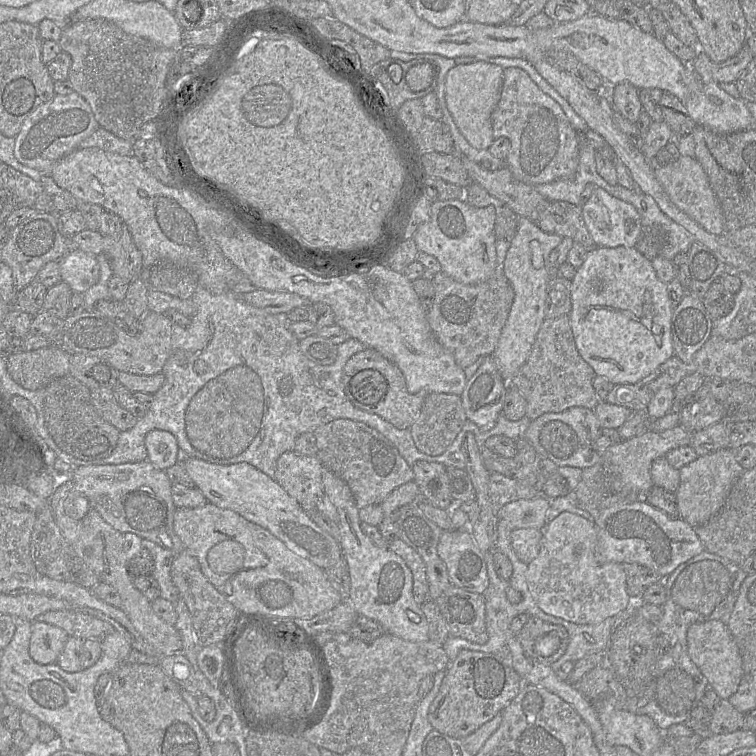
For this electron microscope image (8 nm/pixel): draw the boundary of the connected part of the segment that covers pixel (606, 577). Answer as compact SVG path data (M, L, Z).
M562 512L545 525L540 552L528 564L526 571L528 589L545 613L576 624L598 624L609 617L616 616L634 603L627 590L627 577L622 564L597 561L596 545L595 522L588 521L577 514Z

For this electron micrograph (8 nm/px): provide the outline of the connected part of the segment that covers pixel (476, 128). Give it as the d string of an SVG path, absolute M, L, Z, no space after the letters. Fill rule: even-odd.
M485 61L456 65L446 74L448 110L459 131L477 149L489 149L494 140L491 115L500 99L503 77L502 67Z

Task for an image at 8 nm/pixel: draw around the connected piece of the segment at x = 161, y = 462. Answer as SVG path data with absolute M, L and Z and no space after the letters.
M159 429L149 431L145 437L145 446L147 460L163 471L181 458L177 440L169 431Z

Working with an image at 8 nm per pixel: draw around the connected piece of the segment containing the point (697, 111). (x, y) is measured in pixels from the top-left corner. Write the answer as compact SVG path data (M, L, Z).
M703 83L701 91L691 94L684 106L696 125L717 134L732 134L754 127L746 103L719 88L719 83Z

